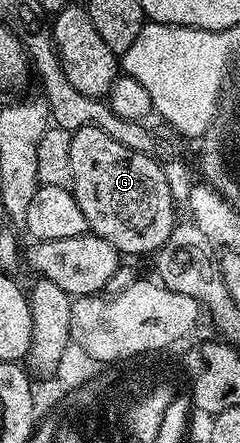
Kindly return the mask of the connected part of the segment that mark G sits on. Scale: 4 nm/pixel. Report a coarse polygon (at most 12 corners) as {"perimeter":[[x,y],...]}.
{"perimeter":[[102,128],[72,132],[89,231],[155,255],[178,225],[164,166]]}

